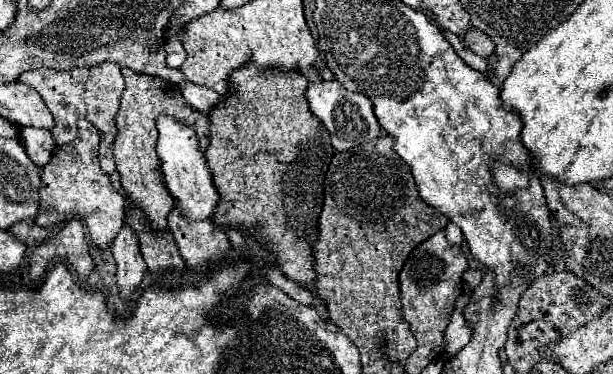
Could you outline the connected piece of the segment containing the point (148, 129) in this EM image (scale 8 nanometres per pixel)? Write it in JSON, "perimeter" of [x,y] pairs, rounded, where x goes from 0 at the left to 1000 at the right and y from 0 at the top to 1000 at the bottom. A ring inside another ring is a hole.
{"perimeter":[[[201,182],[201,209],[207,235],[197,251],[197,283],[194,299],[188,310],[188,342],[191,342],[191,369],[184,385],[184,412],[188,412],[188,433],[191,433],[191,455],[197,465],[197,497],[207,519],[207,529],[217,540],[217,551],[223,551],[223,561],[230,561],[237,572],[237,599],[246,604],[253,620],[259,615],[276,615],[272,599],[272,578],[282,561],[282,524],[276,519],[269,487],[266,487],[266,465],[263,465],[263,428],[253,406],[256,390],[256,342],[253,342],[253,321],[263,305],[282,310],[285,321],[312,337],[321,353],[321,374],[325,374],[325,401],[334,406],[341,396],[341,310],[331,299],[315,294],[312,283],[305,283],[305,273],[299,267],[292,235],[285,230],[269,230],[269,235],[250,235],[246,225],[253,219],[253,209],[246,203],[233,203],[217,193],[214,182]]]}

